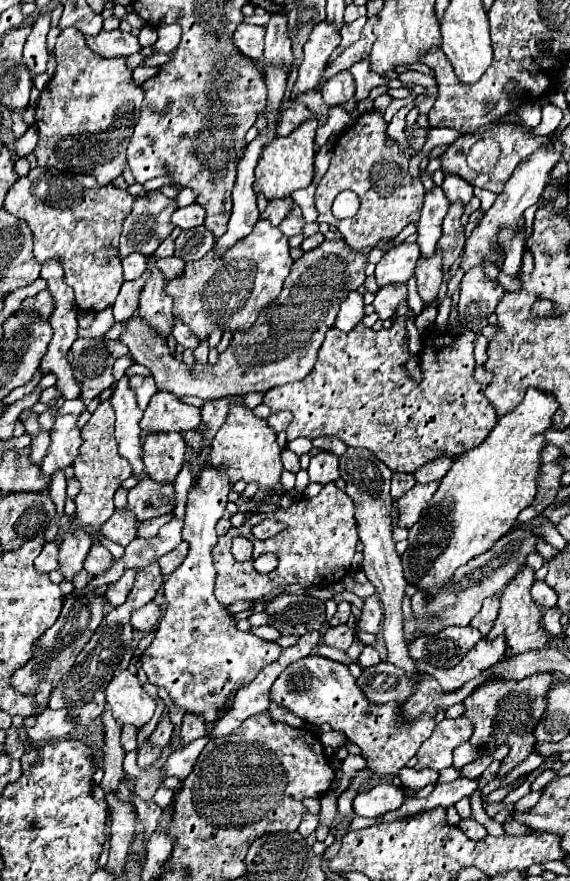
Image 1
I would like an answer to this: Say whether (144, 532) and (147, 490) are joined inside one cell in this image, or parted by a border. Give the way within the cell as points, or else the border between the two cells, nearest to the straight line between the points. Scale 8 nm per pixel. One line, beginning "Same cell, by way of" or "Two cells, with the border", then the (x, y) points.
Two cells, with the border (141, 522), (144, 522), (145, 520), (150, 520), (151, 518), (161, 517), (163, 514), (166, 513), (173, 513)

